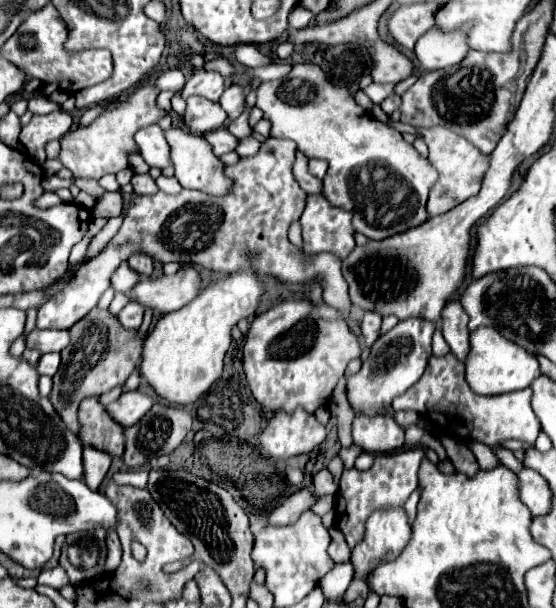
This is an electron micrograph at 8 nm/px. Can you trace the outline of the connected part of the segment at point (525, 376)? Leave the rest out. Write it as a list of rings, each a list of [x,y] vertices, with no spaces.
[[[478,328],[470,334],[470,354],[466,358],[466,382],[476,394],[502,394],[502,392],[514,392],[524,390],[532,386],[532,382],[540,376],[540,364],[534,356],[528,356],[524,348],[518,344],[512,344],[510,340],[504,340],[498,332],[492,332],[492,328]]]

